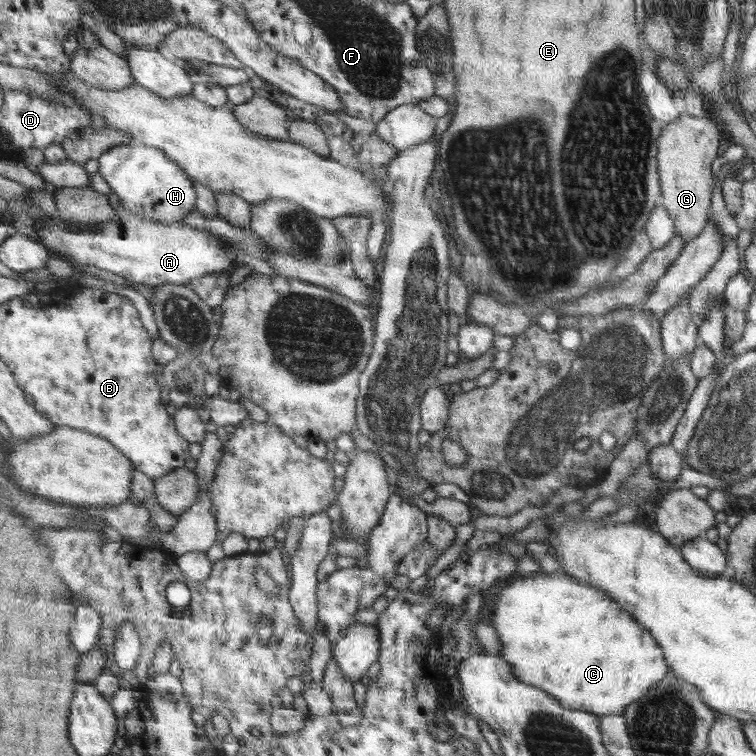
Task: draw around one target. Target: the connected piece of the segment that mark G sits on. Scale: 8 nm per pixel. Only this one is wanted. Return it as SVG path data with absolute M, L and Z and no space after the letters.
M680 110L677 122L667 124L658 140L658 170L661 172L663 202L675 226L675 234L691 242L709 221L712 194L712 162L718 158L720 130L707 117L696 118Z

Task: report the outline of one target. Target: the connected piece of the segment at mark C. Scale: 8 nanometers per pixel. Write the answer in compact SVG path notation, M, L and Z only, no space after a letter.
M543 571L520 575L518 578L512 578L508 584L498 586L498 589L493 592L490 604L490 611L492 613L487 616L487 622L494 626L498 637L500 637L500 641L502 641L500 655L510 663L512 670L516 671L518 679L521 679L522 682L530 683L532 686L537 686L548 692L548 694L554 695L554 698L557 698L563 707L591 711L597 715L623 715L625 709L630 704L633 704L638 698L644 697L653 688L653 685L656 685L658 681L661 681L669 673L669 665L666 662L665 653L660 643L650 634L650 631L637 622L637 618L634 618L634 615L623 609L621 604L615 602L606 591L586 585L586 583L582 583L574 577L570 577L570 575L561 574L560 572L548 574Z

